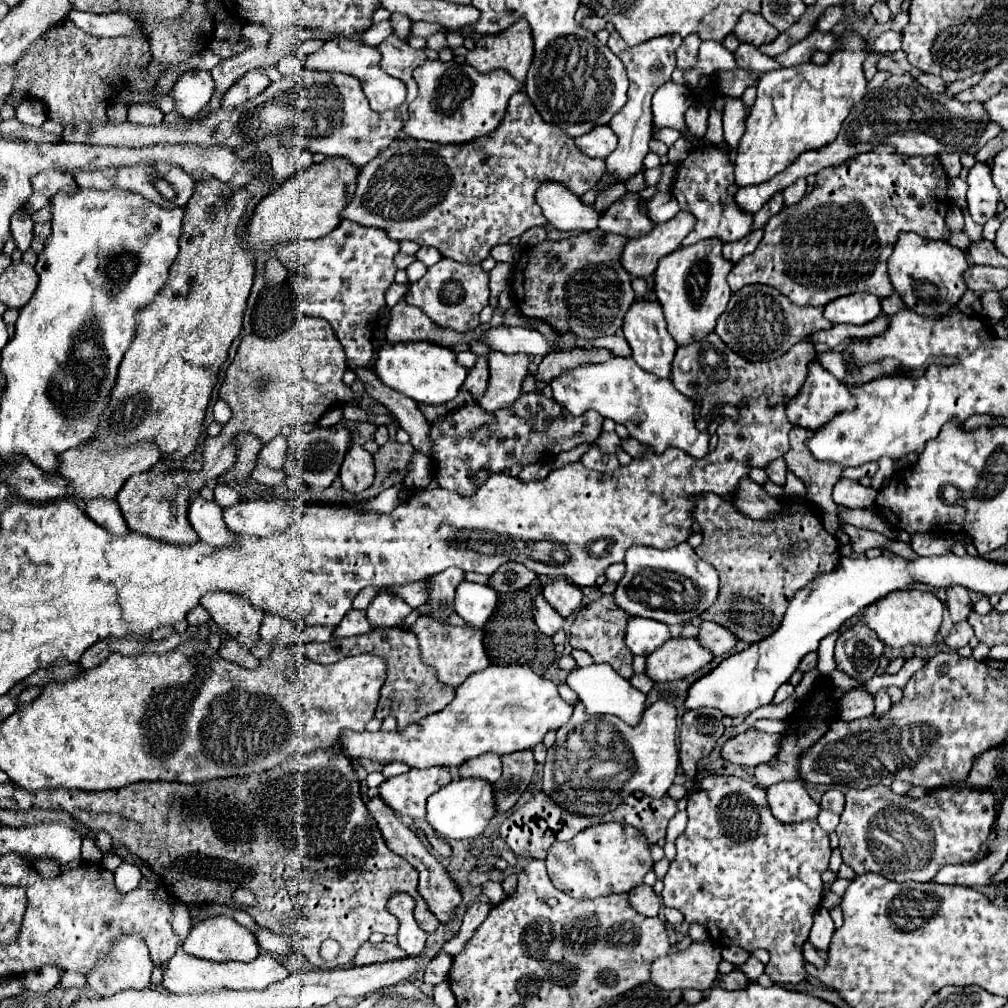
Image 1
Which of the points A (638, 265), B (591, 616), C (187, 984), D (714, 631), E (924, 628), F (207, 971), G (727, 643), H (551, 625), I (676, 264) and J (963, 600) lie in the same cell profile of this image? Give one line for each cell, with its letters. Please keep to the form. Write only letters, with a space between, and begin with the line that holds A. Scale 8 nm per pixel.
A
B
C F
D G
E
H
I
J

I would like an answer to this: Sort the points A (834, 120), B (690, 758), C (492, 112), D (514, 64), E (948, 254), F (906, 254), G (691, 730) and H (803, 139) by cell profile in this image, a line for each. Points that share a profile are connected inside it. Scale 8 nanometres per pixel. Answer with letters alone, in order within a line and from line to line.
A H
B G
C
D
E F

